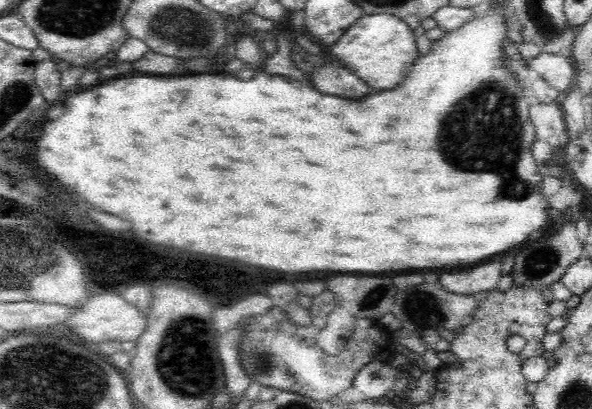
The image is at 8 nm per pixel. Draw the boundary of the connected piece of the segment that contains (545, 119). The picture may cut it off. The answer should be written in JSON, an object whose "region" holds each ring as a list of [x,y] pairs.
{"region":[[[559,102],[539,103],[531,107],[531,121],[537,131],[537,139],[549,141],[549,145],[557,151],[563,149],[567,139],[565,117]]]}

